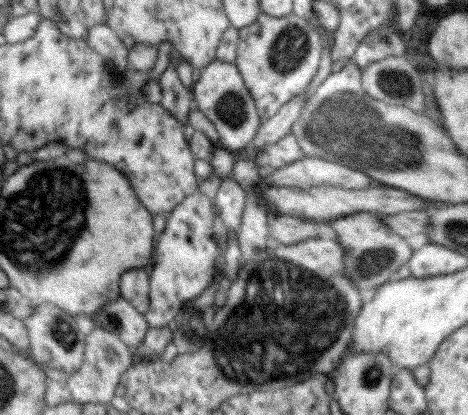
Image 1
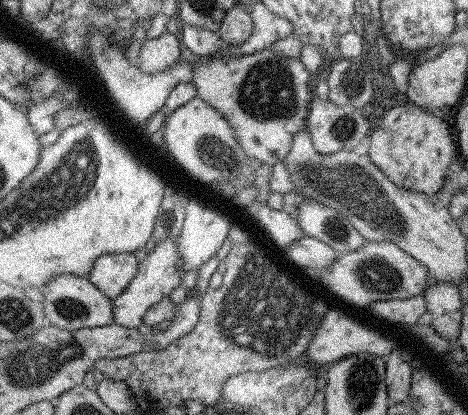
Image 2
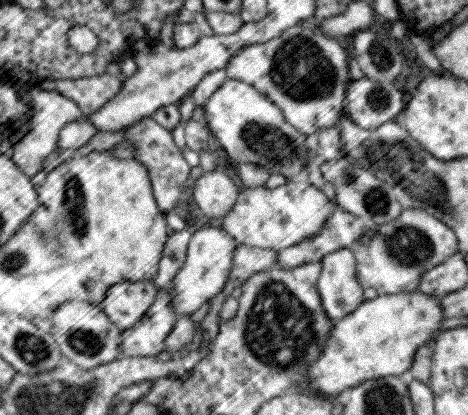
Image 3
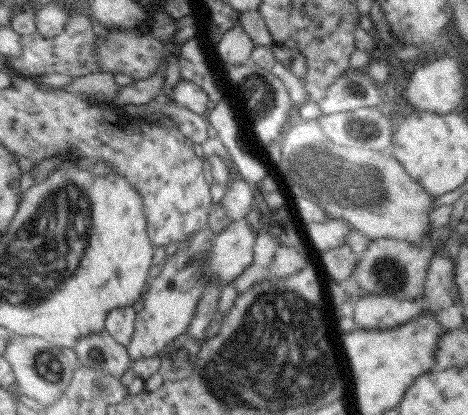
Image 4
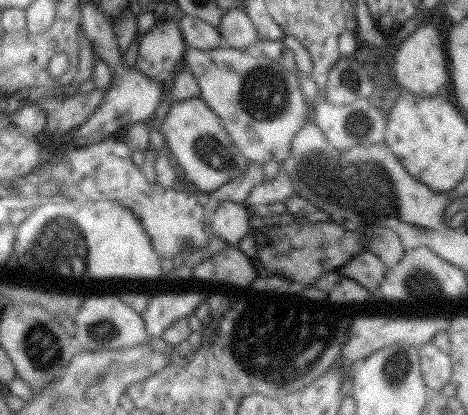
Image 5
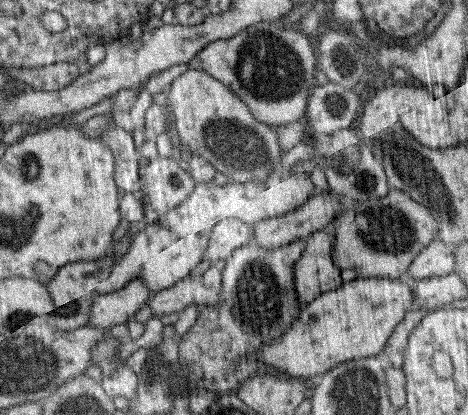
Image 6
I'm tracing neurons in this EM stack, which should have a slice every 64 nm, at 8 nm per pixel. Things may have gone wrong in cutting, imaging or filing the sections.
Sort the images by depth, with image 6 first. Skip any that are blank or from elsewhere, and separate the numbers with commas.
6, 3, 2, 5, 4, 1

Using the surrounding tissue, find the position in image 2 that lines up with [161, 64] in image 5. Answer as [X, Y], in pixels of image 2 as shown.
[160, 71]

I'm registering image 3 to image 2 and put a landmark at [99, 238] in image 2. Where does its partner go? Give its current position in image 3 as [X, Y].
[109, 272]

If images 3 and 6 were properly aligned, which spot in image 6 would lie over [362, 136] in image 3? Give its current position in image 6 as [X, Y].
[322, 137]

